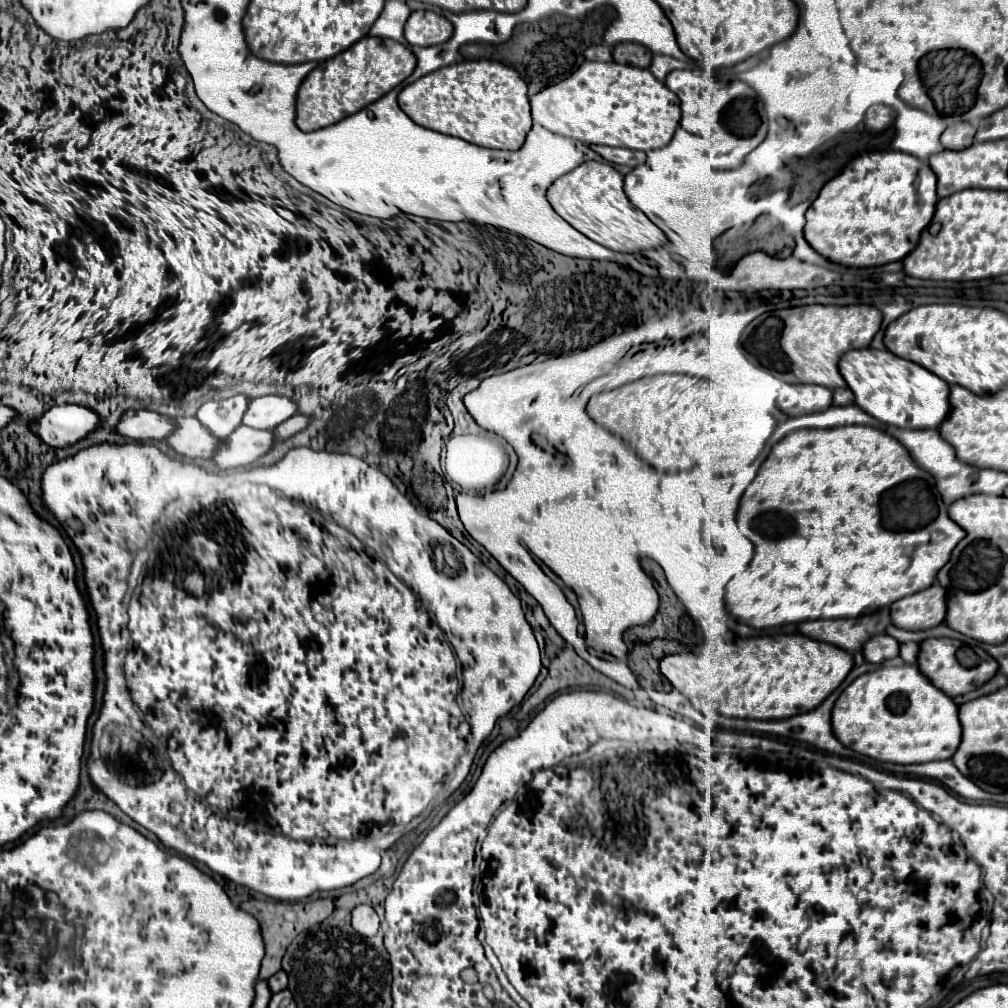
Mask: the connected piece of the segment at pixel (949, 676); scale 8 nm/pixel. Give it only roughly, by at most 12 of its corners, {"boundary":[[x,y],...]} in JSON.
{"boundary":[[928,638],[918,670],[946,696],[986,684],[998,662],[976,648],[980,664],[956,660],[960,640]]}

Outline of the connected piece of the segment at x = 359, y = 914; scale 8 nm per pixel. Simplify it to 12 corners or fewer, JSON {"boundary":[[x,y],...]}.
{"boundary":[[360,904],[352,910],[352,926],[362,936],[378,932],[378,914]]}

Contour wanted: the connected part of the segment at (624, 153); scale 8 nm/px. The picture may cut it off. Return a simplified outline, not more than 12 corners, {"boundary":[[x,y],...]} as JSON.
{"boundary":[[590,144],[612,164],[638,166],[646,160],[640,150]]}

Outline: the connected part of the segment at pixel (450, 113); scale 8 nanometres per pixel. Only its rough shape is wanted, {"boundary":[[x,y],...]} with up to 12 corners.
{"boundary":[[492,60],[458,62],[400,90],[416,124],[518,150],[526,82]]}

